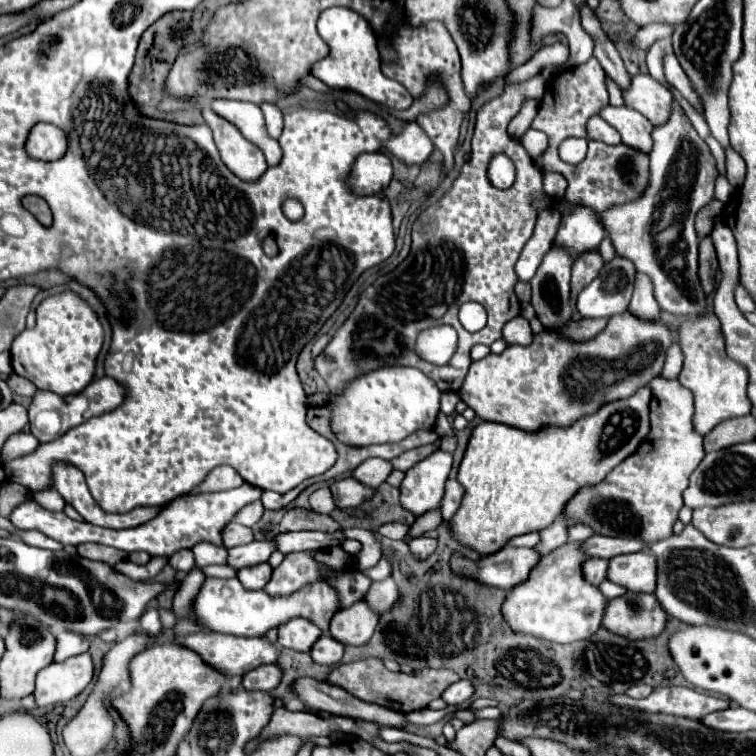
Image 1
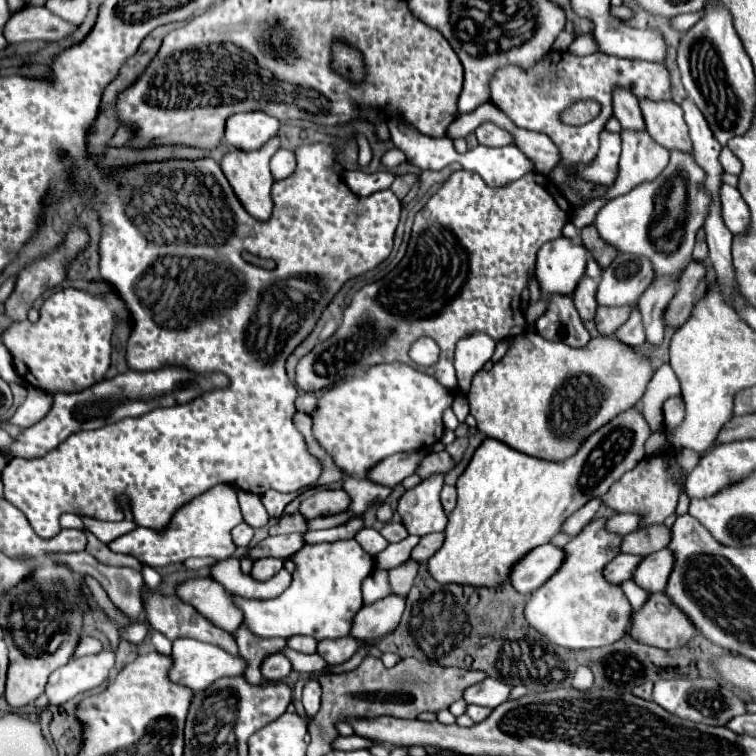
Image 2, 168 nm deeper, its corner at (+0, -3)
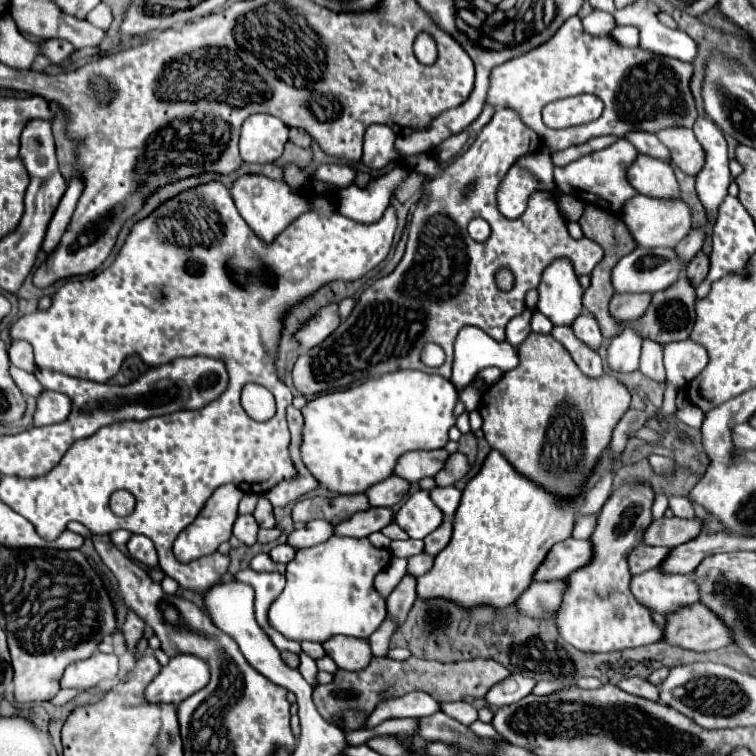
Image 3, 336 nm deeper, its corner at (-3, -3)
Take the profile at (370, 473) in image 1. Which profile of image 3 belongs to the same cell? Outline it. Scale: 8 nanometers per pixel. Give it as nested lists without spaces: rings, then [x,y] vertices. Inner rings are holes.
[[[446,449],[436,451],[410,451],[408,455],[402,455],[396,463],[394,473],[402,475],[410,483],[420,481],[424,477],[434,477],[446,463],[450,453]]]

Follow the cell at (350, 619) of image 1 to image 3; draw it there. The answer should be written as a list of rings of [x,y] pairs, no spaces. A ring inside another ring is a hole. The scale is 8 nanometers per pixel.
[[[404,575],[392,595],[386,599],[388,615],[392,615],[398,623],[402,623],[416,601],[416,579],[412,575]]]

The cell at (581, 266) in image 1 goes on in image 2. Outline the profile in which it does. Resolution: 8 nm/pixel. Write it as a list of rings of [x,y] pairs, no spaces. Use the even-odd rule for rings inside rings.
[[[583,277],[575,291],[573,291],[573,301],[575,301],[575,307],[581,315],[581,319],[593,319],[593,311],[597,309],[597,301],[595,301],[595,289],[597,289],[597,283],[591,279],[591,277]]]

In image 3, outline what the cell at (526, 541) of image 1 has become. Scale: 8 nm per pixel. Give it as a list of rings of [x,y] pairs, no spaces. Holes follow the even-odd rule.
[[[578,515],[572,537],[574,539],[588,539],[596,527],[596,519],[598,519],[596,515]]]

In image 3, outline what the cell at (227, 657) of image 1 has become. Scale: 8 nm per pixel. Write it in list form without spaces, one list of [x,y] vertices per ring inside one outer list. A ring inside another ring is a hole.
[[[194,655],[172,657],[144,691],[146,703],[178,705],[208,685],[208,665]]]

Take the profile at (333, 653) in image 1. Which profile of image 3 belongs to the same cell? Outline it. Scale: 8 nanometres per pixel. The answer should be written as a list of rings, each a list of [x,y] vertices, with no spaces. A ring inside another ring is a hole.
[[[332,637],[324,643],[324,649],[326,649],[326,655],[334,659],[334,663],[346,671],[360,671],[372,659],[372,651],[366,639]]]

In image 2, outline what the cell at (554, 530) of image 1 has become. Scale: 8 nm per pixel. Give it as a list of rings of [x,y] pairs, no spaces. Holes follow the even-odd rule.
[[[591,499],[589,503],[585,503],[579,511],[575,511],[571,517],[565,519],[565,523],[563,523],[563,527],[561,527],[561,533],[569,535],[569,537],[575,537],[575,535],[593,519],[593,515],[597,513],[599,505],[601,505],[599,499]]]

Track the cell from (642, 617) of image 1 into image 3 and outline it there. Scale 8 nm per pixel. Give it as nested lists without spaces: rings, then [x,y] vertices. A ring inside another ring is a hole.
[[[702,603],[676,611],[664,631],[668,643],[690,651],[716,651],[734,643],[726,623]]]

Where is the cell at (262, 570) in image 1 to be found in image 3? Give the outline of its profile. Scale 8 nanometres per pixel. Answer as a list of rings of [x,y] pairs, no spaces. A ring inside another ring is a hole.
[[[282,543],[282,545],[278,545],[278,547],[274,547],[274,549],[270,551],[270,557],[272,557],[274,561],[278,561],[278,563],[288,563],[288,561],[294,559],[296,551],[298,551],[296,547],[292,547],[292,545],[288,545],[288,543]]]

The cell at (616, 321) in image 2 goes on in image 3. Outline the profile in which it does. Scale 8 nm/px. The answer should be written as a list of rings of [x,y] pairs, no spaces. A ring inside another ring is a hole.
[[[616,293],[610,301],[610,313],[618,321],[632,321],[644,315],[650,305],[650,293]]]

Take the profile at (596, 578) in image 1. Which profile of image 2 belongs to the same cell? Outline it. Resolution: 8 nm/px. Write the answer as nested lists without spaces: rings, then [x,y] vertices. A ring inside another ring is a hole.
[[[617,555],[613,561],[609,561],[603,569],[603,577],[609,581],[609,583],[621,583],[621,581],[627,581],[631,579],[631,573],[633,569],[637,567],[637,563],[641,561],[641,557],[637,555]]]

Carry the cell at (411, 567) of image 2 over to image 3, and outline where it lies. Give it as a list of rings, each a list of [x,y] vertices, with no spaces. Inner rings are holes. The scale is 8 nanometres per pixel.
[[[418,553],[418,555],[410,557],[410,561],[408,561],[408,573],[420,577],[420,575],[428,573],[432,569],[432,565],[434,565],[434,557],[430,557],[428,553]]]

